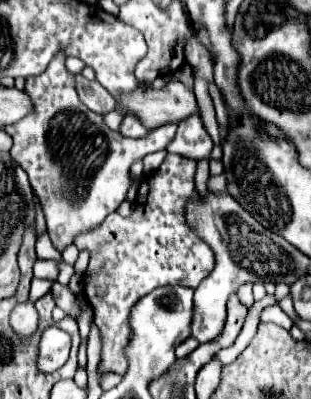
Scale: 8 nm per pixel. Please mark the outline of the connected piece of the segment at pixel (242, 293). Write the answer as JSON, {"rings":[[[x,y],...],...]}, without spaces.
{"rings":[[[245,283],[241,285],[237,291],[237,296],[242,304],[244,304],[248,309],[254,304],[254,296],[252,292],[252,283]]]}

